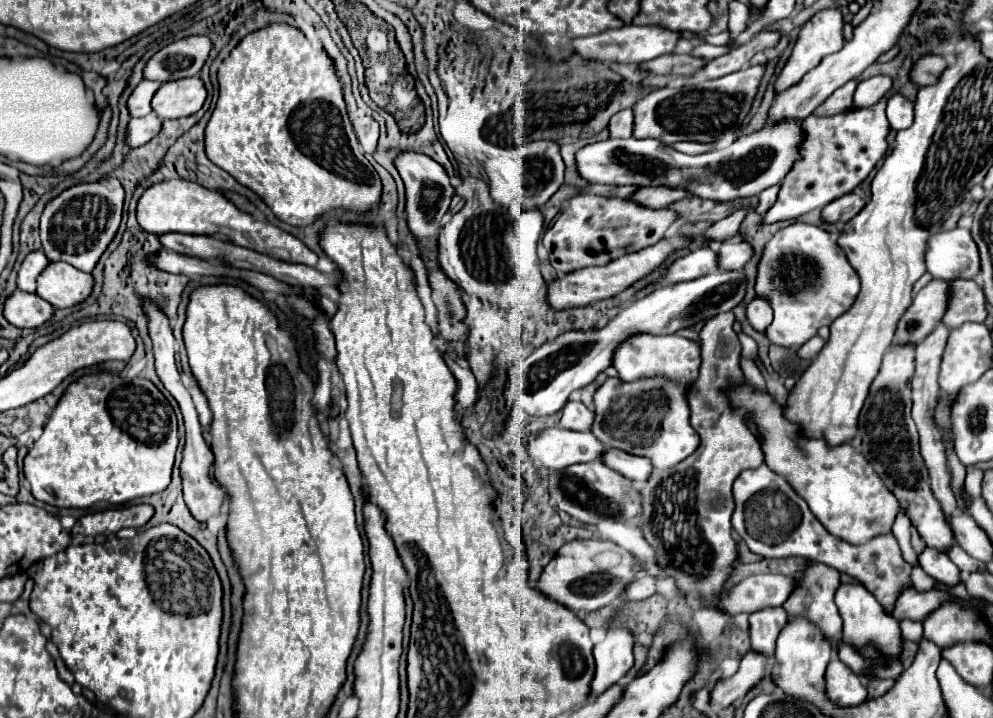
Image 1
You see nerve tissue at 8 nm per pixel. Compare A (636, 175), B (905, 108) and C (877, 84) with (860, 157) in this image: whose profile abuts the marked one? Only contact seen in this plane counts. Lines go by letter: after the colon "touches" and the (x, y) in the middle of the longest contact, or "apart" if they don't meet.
A: touches (798, 152)
B: touches (885, 109)
C: touches (875, 103)

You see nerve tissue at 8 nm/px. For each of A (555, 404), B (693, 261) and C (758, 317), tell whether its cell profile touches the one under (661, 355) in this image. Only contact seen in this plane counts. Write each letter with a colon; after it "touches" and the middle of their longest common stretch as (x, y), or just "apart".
A: touches (631, 336)
B: apart
C: apart

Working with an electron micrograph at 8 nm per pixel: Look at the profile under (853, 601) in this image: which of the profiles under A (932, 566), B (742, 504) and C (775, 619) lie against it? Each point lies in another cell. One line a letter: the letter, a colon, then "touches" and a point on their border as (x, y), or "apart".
A: apart
B: touches (875, 598)
C: apart

